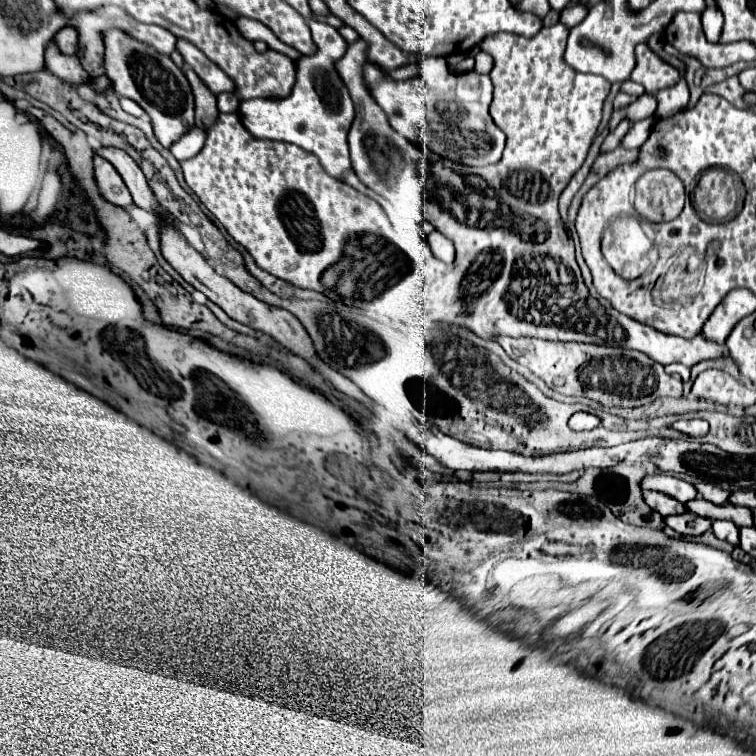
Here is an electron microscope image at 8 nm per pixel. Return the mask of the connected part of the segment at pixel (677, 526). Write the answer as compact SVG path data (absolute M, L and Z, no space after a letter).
M688 511L686 513L680 513L680 515L664 517L664 523L668 527L672 527L680 535L702 535L712 525L712 521L708 521L704 517L698 517L698 515L692 515Z

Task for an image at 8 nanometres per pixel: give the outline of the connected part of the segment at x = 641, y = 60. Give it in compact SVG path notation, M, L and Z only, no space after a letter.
M638 43L634 55L636 55L636 67L630 79L644 85L648 93L656 93L660 89L668 89L678 83L680 71L662 61L656 53L652 53L646 43Z

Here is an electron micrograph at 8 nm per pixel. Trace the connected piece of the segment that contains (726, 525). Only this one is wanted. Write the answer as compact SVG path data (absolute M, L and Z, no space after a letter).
M714 521L712 529L714 529L714 535L718 539L724 539L724 541L728 541L732 545L738 545L738 527L734 523L730 523L730 521Z

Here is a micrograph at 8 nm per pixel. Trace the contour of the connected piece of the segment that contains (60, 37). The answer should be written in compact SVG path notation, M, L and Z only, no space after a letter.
M64 27L56 33L56 43L64 55L76 55L76 41L78 41L78 31L72 27Z

